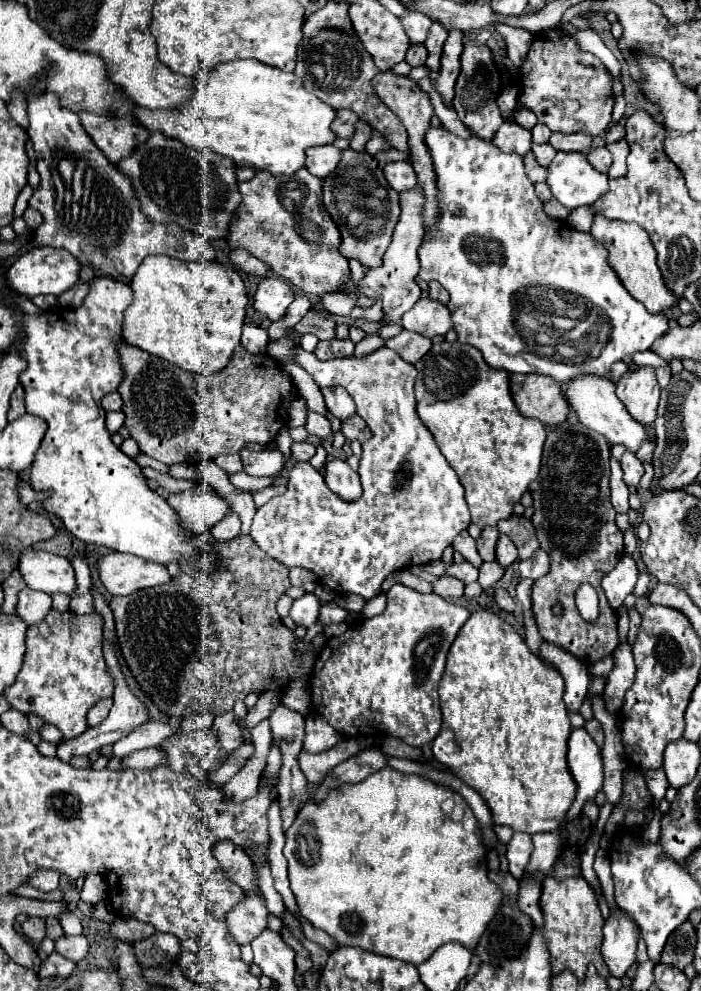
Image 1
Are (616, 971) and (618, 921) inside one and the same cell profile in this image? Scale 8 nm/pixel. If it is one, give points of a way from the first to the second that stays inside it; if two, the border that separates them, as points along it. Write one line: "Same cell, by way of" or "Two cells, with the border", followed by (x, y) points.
Same cell, by way of (617, 971)

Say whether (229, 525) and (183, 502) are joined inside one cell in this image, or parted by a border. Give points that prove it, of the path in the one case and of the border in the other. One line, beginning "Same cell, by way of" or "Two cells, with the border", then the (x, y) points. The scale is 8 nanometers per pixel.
Two cells, with the border (209, 536), (211, 529), (213, 529), (213, 527), (221, 519), (223, 519), (225, 515), (228, 515), (230, 513), (230, 510)

